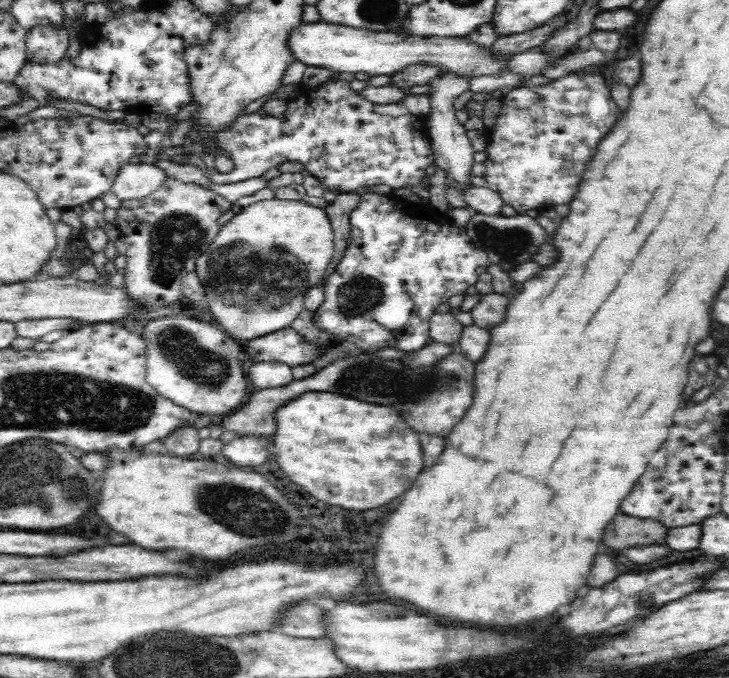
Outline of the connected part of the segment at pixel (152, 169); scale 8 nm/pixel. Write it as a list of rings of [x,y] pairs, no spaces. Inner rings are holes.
[[[144,160],[141,164],[128,163],[118,173],[110,192],[122,202],[138,200],[154,194],[167,179],[164,170]]]

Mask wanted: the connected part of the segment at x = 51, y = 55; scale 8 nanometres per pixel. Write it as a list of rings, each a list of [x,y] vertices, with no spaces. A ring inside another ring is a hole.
[[[37,25],[26,29],[28,56],[40,63],[60,61],[68,50],[69,33],[63,25]]]

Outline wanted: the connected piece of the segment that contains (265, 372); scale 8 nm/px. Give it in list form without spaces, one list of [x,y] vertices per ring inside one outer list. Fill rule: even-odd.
[[[256,362],[248,375],[258,390],[282,388],[294,382],[292,368],[284,362]]]

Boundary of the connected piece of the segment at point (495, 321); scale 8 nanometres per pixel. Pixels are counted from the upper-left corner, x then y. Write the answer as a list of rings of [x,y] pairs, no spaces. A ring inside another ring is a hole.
[[[500,293],[481,295],[479,303],[471,310],[475,325],[492,330],[505,321],[511,297]]]

